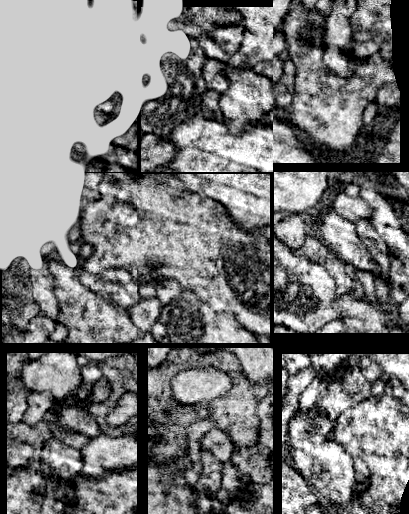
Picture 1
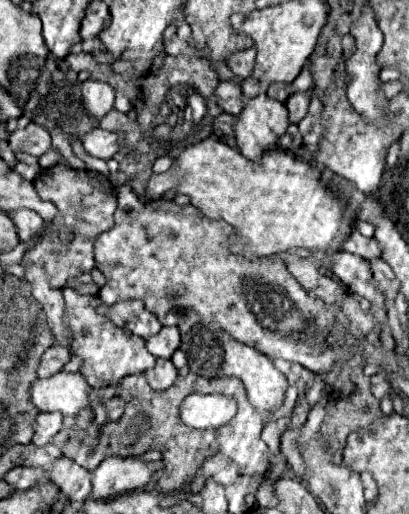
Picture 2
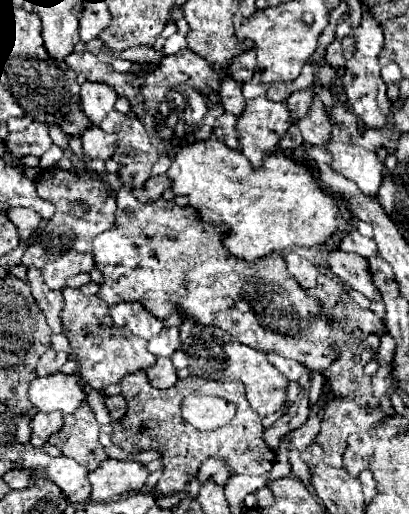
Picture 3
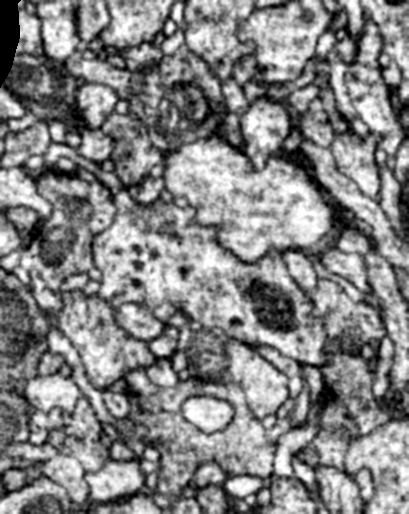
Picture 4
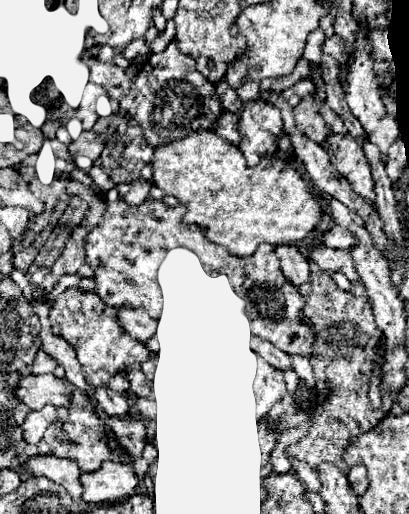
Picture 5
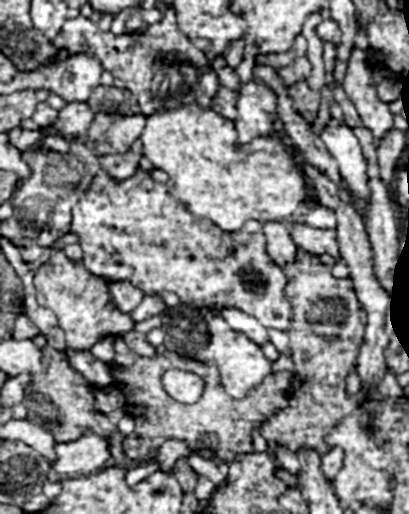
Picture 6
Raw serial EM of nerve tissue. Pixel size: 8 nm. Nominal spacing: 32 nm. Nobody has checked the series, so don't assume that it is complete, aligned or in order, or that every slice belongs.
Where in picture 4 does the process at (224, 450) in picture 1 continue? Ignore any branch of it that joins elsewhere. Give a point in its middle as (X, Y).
(209, 474)

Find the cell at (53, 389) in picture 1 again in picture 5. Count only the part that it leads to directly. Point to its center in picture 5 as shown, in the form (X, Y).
(35, 392)

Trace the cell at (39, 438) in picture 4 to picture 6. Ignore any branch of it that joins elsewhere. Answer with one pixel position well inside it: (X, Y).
(12, 393)

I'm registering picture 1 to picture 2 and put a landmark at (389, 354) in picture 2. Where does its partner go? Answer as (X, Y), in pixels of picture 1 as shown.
(373, 314)

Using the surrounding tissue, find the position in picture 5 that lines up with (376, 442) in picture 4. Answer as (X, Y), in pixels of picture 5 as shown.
(372, 437)

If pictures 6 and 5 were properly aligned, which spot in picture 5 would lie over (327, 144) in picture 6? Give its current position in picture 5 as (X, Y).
(335, 163)

